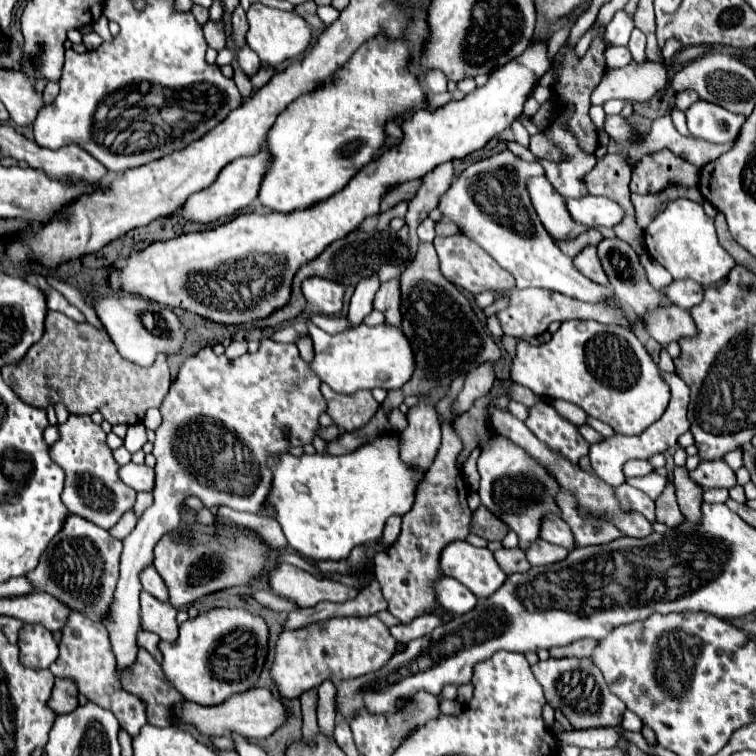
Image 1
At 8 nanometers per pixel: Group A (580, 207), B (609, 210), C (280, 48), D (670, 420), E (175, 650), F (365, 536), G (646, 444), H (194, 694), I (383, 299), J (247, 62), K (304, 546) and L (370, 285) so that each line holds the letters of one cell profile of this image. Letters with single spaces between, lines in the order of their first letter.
A B
C
D G
E H
F K
I
J
L

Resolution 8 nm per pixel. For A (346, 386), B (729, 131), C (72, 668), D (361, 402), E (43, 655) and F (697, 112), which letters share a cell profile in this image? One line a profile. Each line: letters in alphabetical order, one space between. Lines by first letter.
A
B F
C
D
E

